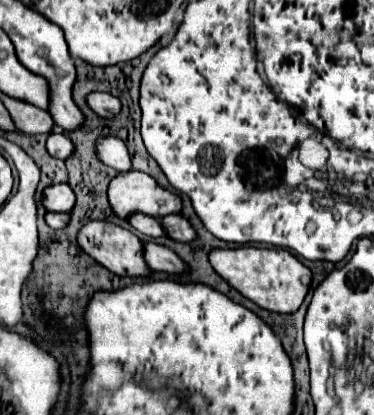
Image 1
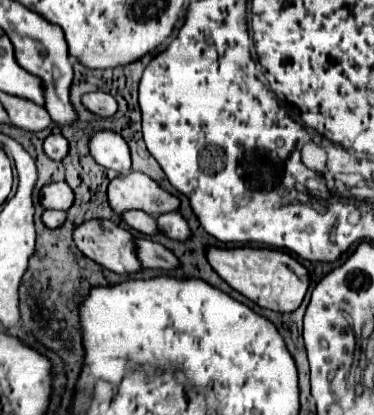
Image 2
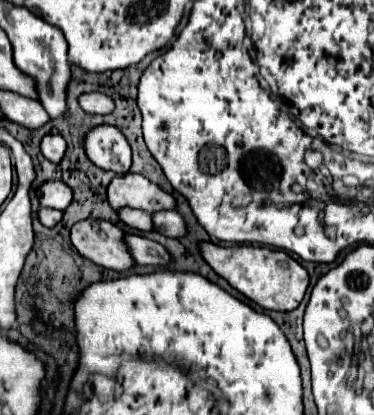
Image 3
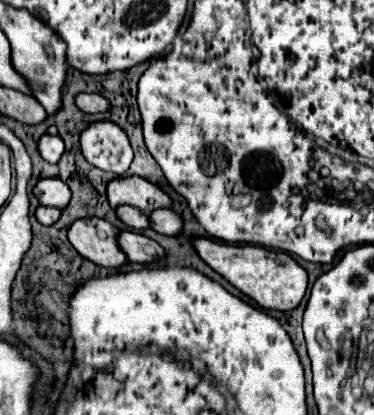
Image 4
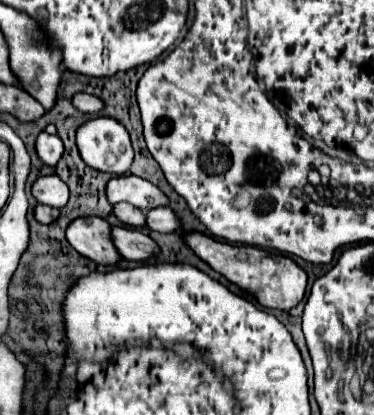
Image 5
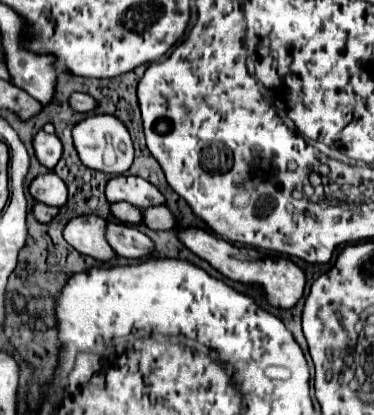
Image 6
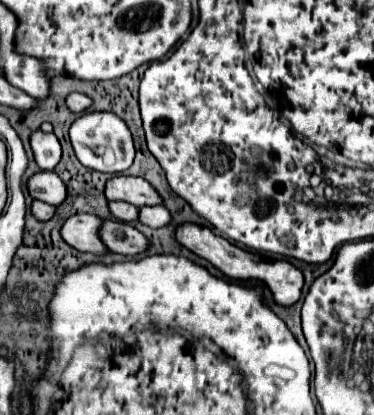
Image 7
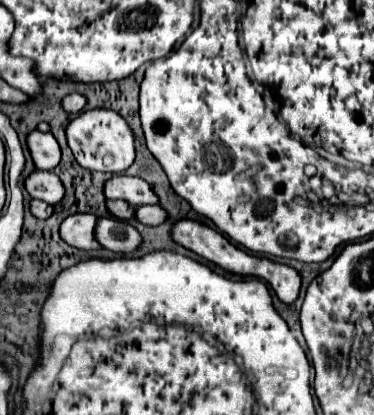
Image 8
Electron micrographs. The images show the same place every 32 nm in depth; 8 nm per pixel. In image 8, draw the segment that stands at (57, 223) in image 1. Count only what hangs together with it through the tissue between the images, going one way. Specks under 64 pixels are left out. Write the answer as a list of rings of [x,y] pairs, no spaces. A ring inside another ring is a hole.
[[[32,200],[30,202],[30,212],[36,216],[36,218],[40,218],[40,220],[44,220],[44,218],[48,218],[50,214],[52,214],[52,206],[50,204],[46,204],[46,202],[42,202],[42,200]]]

